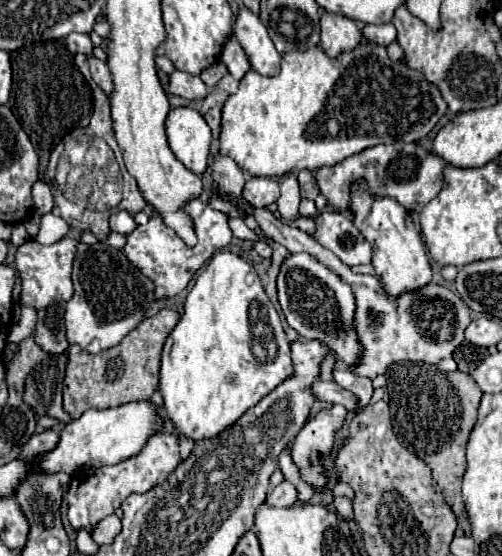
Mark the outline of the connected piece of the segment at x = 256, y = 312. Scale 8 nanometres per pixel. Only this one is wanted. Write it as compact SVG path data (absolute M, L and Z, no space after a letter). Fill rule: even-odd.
M218 252L190 290L184 302L184 314L162 350L158 388L164 398L166 416L174 422L176 432L188 440L200 442L214 438L286 380L290 372L290 344L256 270L232 252Z

